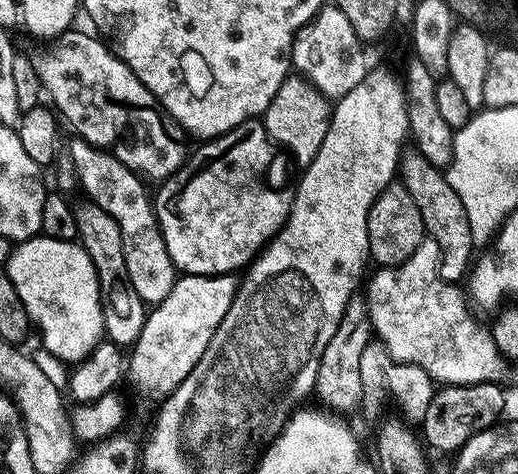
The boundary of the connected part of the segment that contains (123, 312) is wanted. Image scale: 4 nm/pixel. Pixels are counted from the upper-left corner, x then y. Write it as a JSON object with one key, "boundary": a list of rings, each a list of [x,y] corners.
{"boundary":[[[89,202],[75,203],[73,212],[77,239],[88,254],[88,258],[92,258],[92,266],[98,275],[98,289],[102,295],[102,326],[105,339],[121,346],[132,346],[140,338],[140,330],[146,321],[148,308],[142,303],[140,294],[136,294],[132,282],[128,278],[128,265],[124,263],[124,238],[120,234],[120,226],[116,226],[116,218],[112,218],[112,214],[108,214],[100,206]]]}

